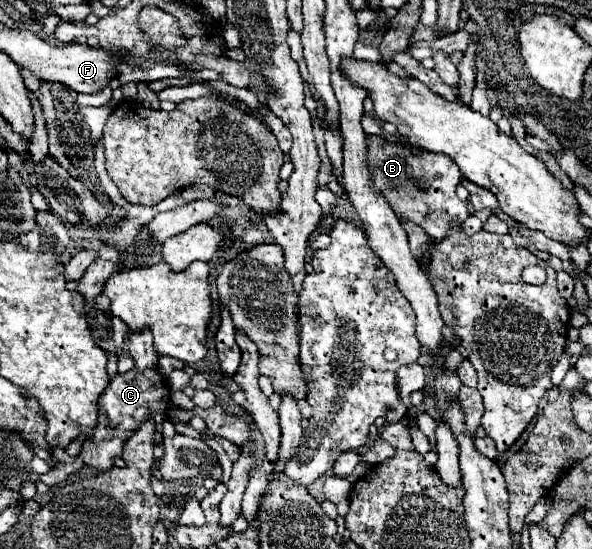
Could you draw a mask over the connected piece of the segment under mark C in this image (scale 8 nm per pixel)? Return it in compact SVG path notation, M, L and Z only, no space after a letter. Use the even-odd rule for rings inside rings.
M132 368L124 374L112 376L110 384L100 396L100 428L96 428L96 436L88 440L88 444L82 444L80 460L86 466L92 466L96 470L108 470L110 460L116 456L122 456L122 448L128 442L128 438L142 426L146 420L154 420L156 432L154 432L154 446L162 442L162 422L168 418L170 410L170 384L168 378L162 376L158 368L138 370Z

